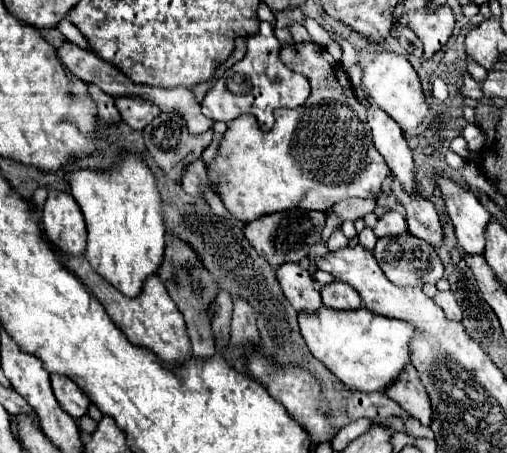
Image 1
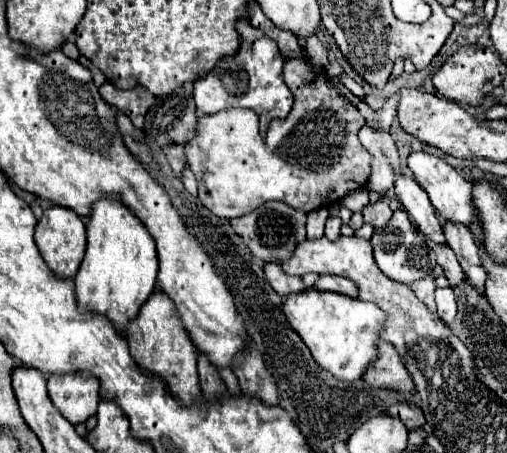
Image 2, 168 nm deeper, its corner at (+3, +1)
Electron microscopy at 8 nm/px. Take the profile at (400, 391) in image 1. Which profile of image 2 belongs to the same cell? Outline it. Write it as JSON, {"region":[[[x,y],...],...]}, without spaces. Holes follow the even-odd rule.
{"region":[[[378,341],[378,359],[376,363],[370,363],[366,375],[362,375],[362,381],[372,387],[386,387],[396,391],[414,391],[414,383],[410,379],[410,373],[406,371],[398,351],[386,343]]]}

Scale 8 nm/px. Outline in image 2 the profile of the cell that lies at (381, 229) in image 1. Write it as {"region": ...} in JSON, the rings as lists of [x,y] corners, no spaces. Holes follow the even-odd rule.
{"region":[[[378,199],[376,203],[368,203],[362,209],[362,215],[364,215],[366,223],[370,223],[374,229],[380,229],[380,227],[384,227],[390,221],[392,209],[388,207],[388,203],[384,203],[382,199]]]}

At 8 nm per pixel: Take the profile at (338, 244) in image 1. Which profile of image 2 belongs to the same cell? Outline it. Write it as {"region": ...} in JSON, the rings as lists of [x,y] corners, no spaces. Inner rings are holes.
{"region":[[[330,215],[328,221],[326,221],[326,237],[336,241],[340,237],[340,225],[342,225],[340,217],[338,215]]]}

